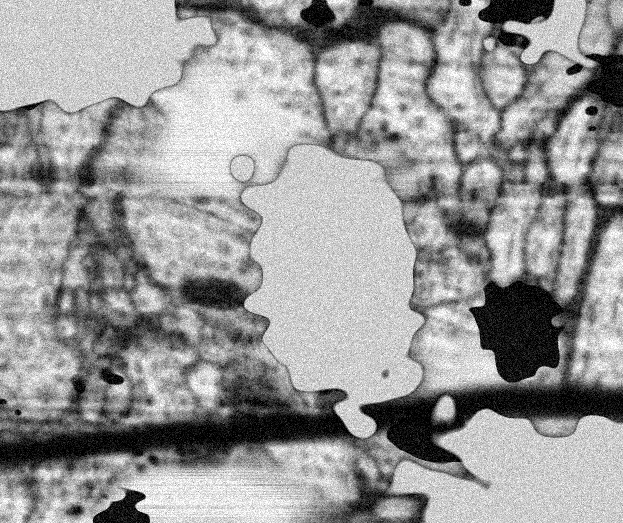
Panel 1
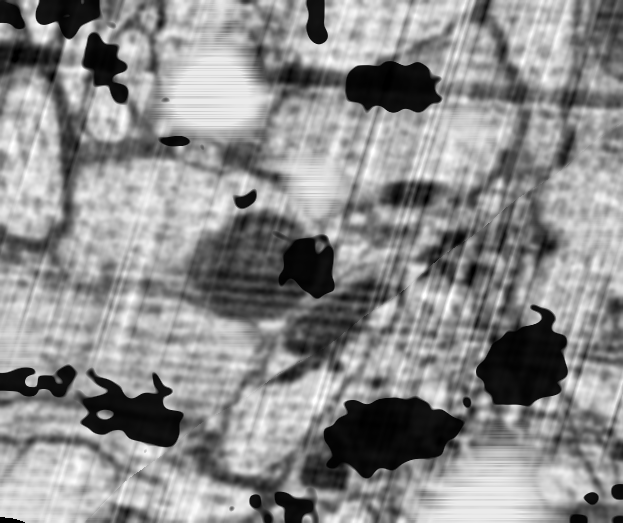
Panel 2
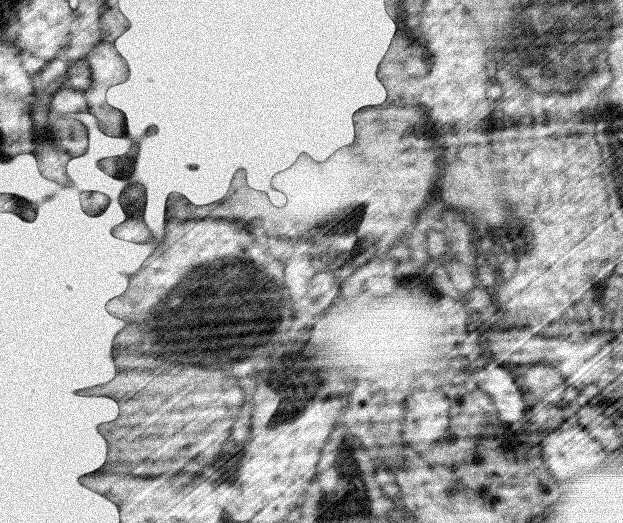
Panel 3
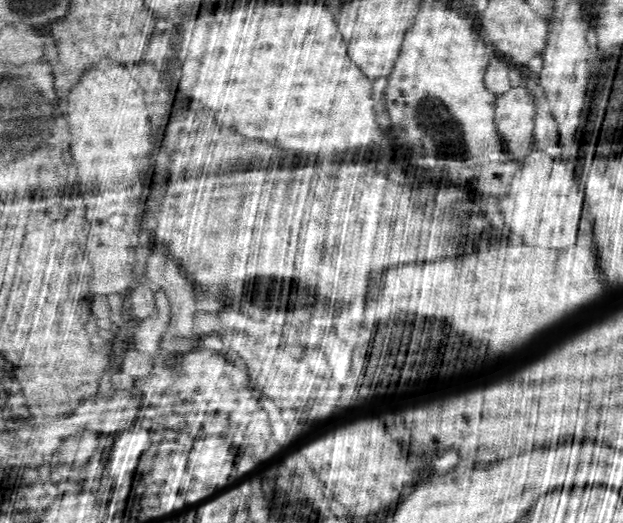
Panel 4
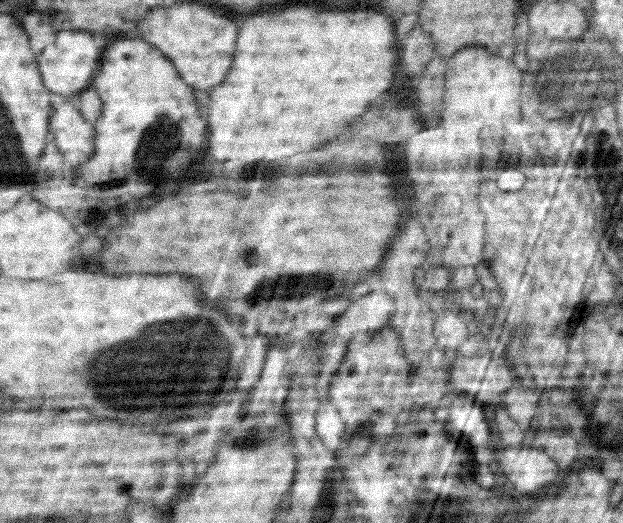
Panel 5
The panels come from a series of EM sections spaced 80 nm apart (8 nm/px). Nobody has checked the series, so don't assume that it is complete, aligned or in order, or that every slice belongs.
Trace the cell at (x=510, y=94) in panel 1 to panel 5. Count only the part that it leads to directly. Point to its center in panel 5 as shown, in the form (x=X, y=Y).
(x=67, y=65)

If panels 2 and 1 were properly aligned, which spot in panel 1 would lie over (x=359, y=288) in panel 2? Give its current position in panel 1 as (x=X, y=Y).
(x=275, y=404)

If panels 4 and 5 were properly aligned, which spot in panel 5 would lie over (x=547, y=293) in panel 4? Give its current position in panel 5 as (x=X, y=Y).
(x=46, y=315)

